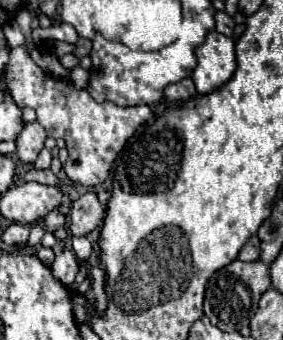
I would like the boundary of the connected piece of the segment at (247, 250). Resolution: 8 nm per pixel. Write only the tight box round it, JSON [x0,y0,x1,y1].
[238,235,260,261]

